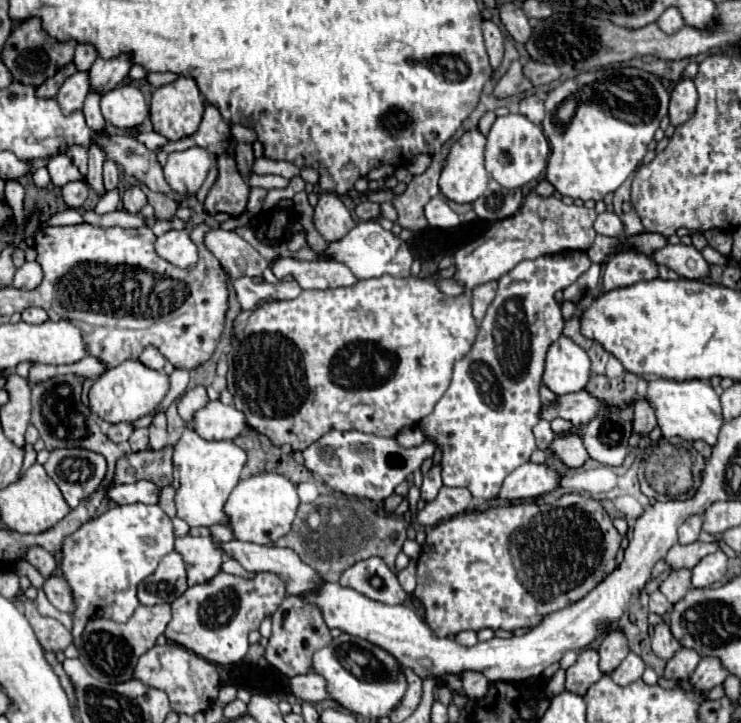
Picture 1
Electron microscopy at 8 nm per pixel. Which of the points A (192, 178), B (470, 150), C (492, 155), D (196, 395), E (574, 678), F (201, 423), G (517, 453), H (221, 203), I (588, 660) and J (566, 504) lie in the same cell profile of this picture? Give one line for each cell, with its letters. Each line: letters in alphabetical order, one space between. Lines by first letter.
A
B
C
D
E I
F
G
H
J

